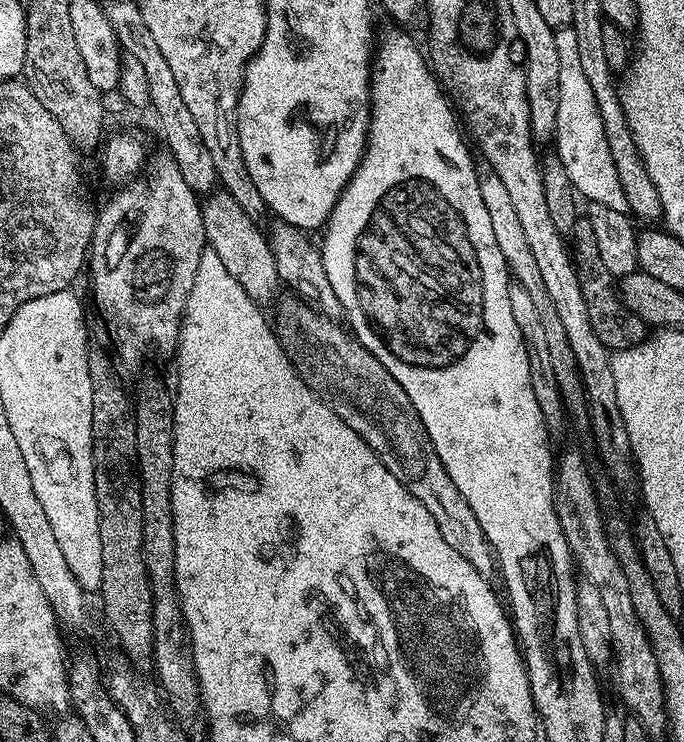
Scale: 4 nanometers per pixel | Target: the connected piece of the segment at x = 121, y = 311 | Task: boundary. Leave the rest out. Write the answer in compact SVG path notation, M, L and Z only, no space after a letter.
M167 154L161 156L153 155L147 165L146 174L133 179L127 186L121 187L120 192L104 209L99 209L96 217L96 235L92 237L90 245L90 268L92 264L92 292L96 295L96 304L104 311L104 320L108 323L108 328L112 331L112 340L116 343L114 356L121 365L125 364L128 368L140 368L144 364L147 356L164 356L175 353L176 343L180 340L180 322L184 314L184 307L188 301L190 290L194 286L194 277L198 274L198 262L204 253L206 241L204 238L204 223L202 222L201 197L182 179L182 170L174 162L174 158Z

